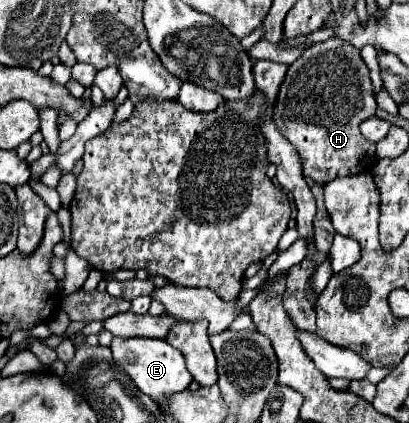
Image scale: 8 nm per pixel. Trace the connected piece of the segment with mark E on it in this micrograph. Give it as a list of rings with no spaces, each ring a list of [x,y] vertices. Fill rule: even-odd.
[[[115,338],[111,344],[111,350],[113,350],[115,362],[131,376],[135,386],[141,392],[145,392],[147,396],[151,396],[155,402],[165,398],[165,394],[177,394],[177,392],[187,390],[189,384],[193,382],[191,374],[187,372],[183,354],[177,348],[173,348],[167,340],[157,340],[157,338],[121,340],[121,338]]]

